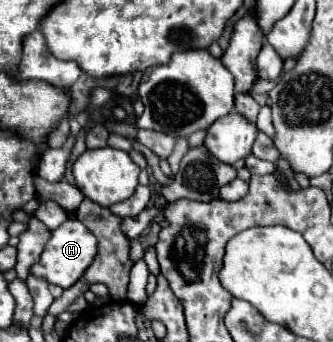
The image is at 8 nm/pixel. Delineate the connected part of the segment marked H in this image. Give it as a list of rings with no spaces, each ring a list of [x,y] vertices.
[[[65,220],[57,230],[53,230],[49,244],[41,254],[41,260],[31,268],[31,274],[43,276],[51,284],[59,284],[61,288],[69,288],[91,266],[91,262],[95,260],[95,254],[97,254],[97,238],[79,220]]]

